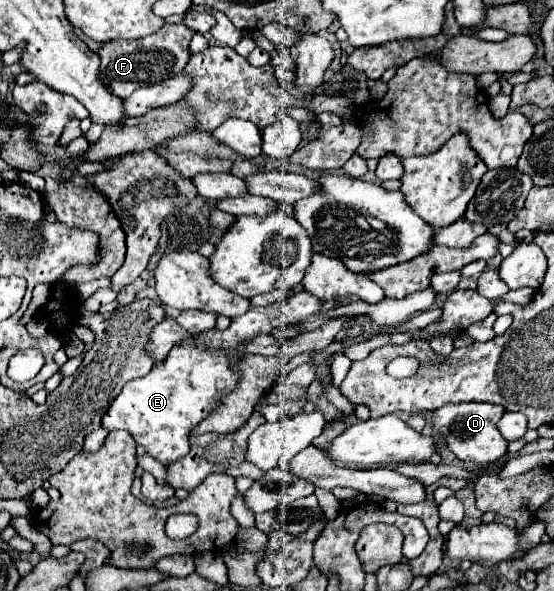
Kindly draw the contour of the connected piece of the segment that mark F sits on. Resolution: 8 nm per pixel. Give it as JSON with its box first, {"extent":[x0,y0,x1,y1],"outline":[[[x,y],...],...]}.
{"extent":[95,25,195,99],"outline":[[[165,25],[159,31],[141,37],[141,39],[113,39],[103,43],[95,53],[101,59],[99,65],[99,79],[105,83],[105,87],[125,99],[125,95],[131,95],[137,87],[161,83],[161,79],[169,79],[173,75],[179,75],[189,61],[189,43],[195,33],[189,31],[185,25]]]}

